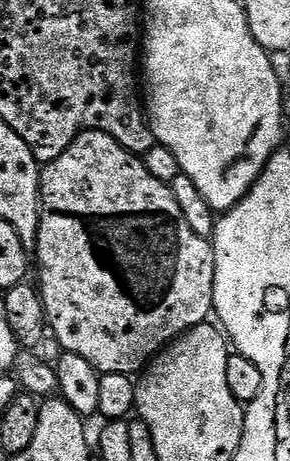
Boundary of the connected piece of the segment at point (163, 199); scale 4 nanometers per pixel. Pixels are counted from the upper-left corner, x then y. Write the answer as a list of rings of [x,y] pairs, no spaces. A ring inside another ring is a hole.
[[[102,131],[83,132],[55,162],[41,167],[41,220],[35,244],[35,267],[36,270],[37,267],[41,270],[39,290],[45,306],[45,322],[52,338],[54,335],[64,350],[79,353],[79,357],[91,361],[91,365],[95,365],[95,369],[102,375],[119,373],[136,376],[154,355],[172,343],[178,335],[206,322],[214,314],[215,253],[212,242],[199,237],[199,233],[187,225],[187,217],[183,217],[183,209],[179,209],[179,201],[175,201],[172,186],[163,181],[155,181],[155,177],[147,173],[144,158],[132,155],[127,148],[119,145],[119,141],[115,141],[115,137]]]

